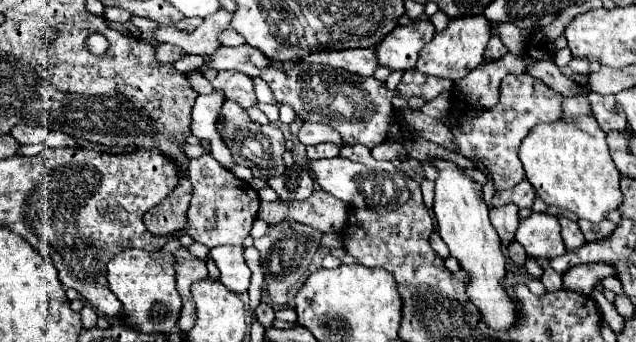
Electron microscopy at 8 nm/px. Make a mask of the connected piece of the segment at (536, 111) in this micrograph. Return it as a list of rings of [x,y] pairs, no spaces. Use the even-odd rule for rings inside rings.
[[[529,74],[519,76],[505,76],[501,82],[501,98],[499,104],[491,110],[481,110],[481,114],[471,120],[469,124],[461,124],[453,130],[455,144],[459,146],[461,154],[469,160],[477,158],[485,164],[487,172],[491,172],[491,180],[495,182],[495,190],[507,190],[517,182],[525,180],[521,172],[521,160],[517,150],[529,130],[541,122],[555,122],[561,118],[561,100],[563,96],[557,94],[553,88],[545,86],[543,82],[535,80]]]

